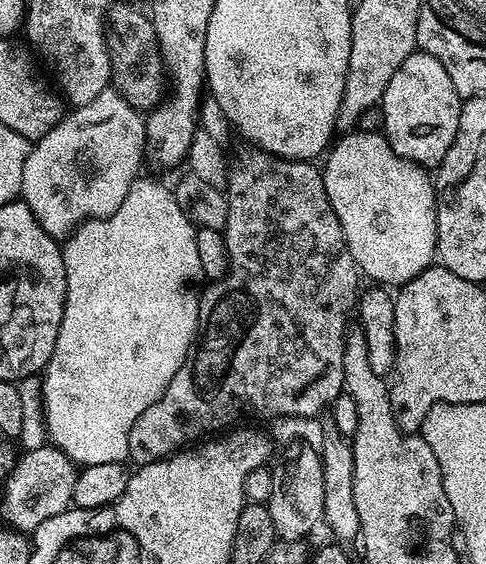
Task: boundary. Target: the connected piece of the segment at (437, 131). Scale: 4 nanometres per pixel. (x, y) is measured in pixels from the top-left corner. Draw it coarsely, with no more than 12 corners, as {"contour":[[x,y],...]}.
{"contour":[[414,52],[379,105],[398,156],[439,167],[460,94],[444,65]]}

